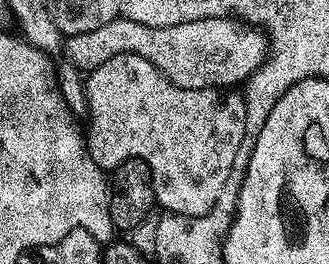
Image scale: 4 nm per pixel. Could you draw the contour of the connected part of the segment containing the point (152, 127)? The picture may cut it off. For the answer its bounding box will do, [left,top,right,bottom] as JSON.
[84,52,249,218]

